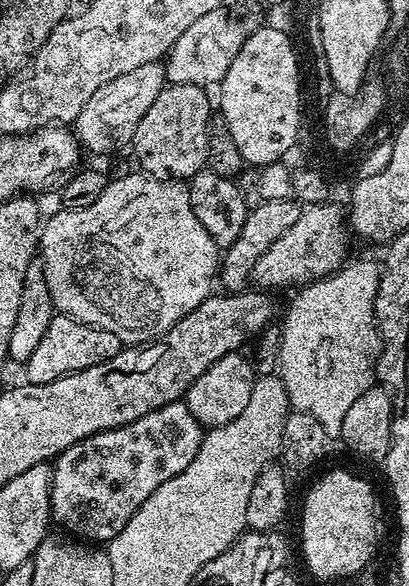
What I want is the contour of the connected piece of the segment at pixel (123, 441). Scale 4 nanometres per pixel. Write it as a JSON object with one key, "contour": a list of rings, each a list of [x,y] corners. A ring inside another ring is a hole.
{"contour":[[[180,400],[165,404],[129,424],[97,432],[65,448],[65,452],[54,458],[51,466],[51,516],[54,525],[64,526],[59,528],[83,540],[94,540],[99,544],[111,542],[119,535],[121,528],[129,524],[141,504],[149,500],[154,490],[161,488],[165,480],[173,480],[173,476],[189,468],[193,456],[197,456],[197,448],[201,448],[204,433],[205,427],[197,421],[193,412],[189,412],[186,401]]]}

